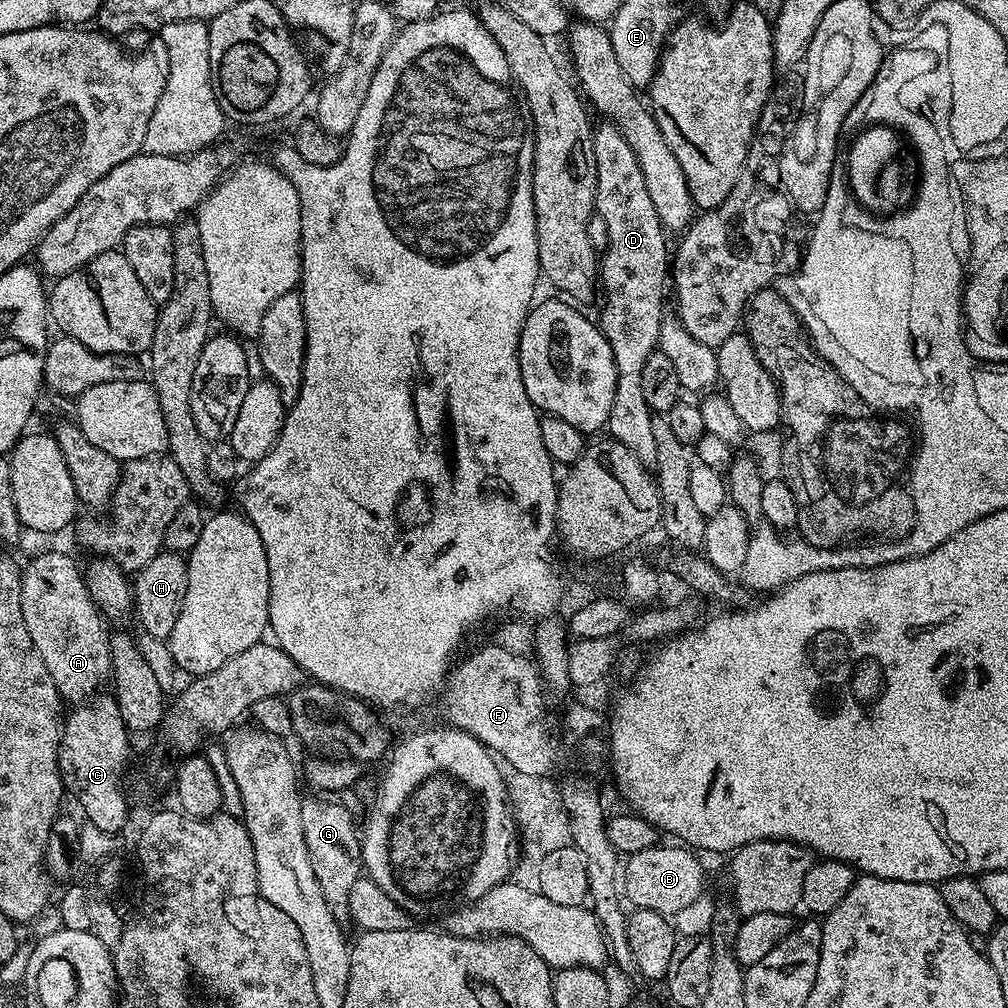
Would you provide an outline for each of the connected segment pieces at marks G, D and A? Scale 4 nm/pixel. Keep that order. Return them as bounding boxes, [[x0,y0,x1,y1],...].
[[301,793,363,922],[592,122,670,466],[22,552,112,701]]

